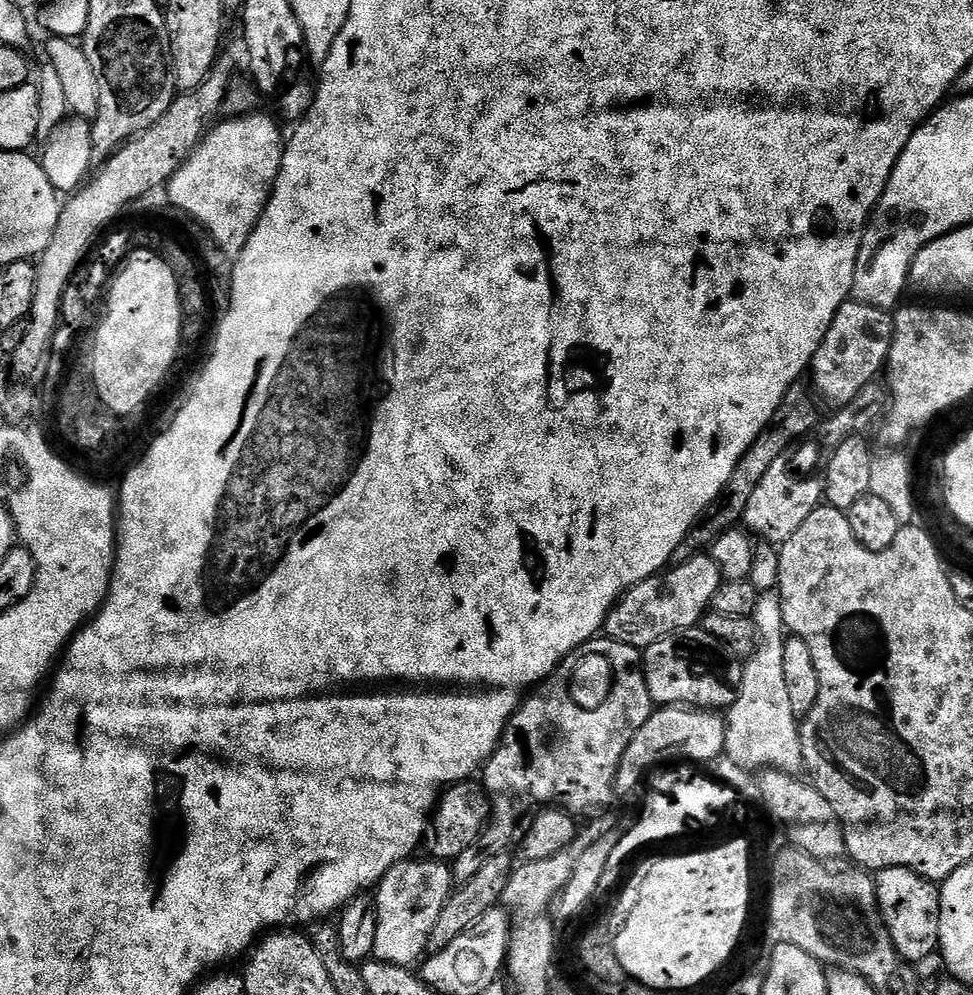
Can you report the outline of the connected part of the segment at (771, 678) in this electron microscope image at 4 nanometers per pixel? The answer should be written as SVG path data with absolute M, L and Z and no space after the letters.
M765 592L756 603L754 613L754 651L738 676L736 701L726 712L724 751L740 768L799 773L804 768L800 725L790 706L786 678L782 671L782 650L786 629L782 602L776 592Z

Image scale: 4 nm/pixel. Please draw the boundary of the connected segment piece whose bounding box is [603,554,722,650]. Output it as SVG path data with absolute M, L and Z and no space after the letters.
M711 555L692 556L686 562L669 567L663 575L638 582L638 586L624 593L610 610L603 631L607 639L641 650L649 648L654 642L675 632L697 627L711 609L720 583L722 577Z

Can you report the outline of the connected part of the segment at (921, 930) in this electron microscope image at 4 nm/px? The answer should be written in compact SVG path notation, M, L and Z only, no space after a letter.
M882 868L875 873L876 897L880 900L880 916L888 928L890 938L903 960L915 966L918 961L940 947L940 889L909 868Z

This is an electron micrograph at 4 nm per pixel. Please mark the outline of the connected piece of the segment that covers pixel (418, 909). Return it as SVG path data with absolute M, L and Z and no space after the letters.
M409 858L395 864L384 875L384 879L380 881L374 892L376 913L378 914L378 934L374 934L372 955L382 962L390 962L401 966L415 965L415 960L418 959L417 961L419 961L425 955L428 939L434 930L434 922L438 922L438 914L442 914L442 906L446 906L449 896L454 891L452 869L445 861L431 858L416 859Z

